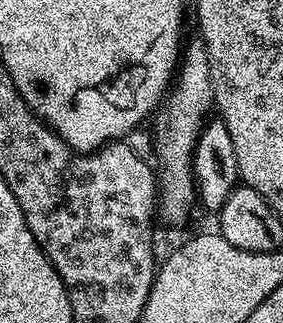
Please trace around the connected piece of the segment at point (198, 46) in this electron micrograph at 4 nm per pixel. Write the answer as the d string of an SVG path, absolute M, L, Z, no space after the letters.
M199 35L184 44L179 74L175 88L165 103L163 127L155 139L155 153L159 159L157 173L159 176L159 207L171 221L179 223L186 219L189 209L196 200L196 182L192 178L192 159L197 145L206 113L213 107L213 84L210 83L210 63L207 62L206 43Z

